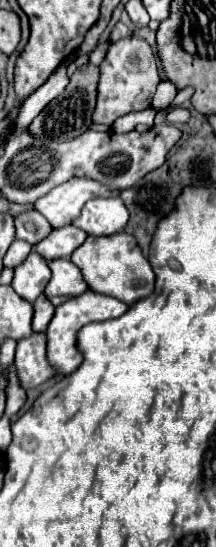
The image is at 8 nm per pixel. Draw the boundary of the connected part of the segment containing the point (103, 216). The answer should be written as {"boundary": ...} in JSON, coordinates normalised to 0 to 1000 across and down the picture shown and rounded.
{"boundary":[[[556,358],[528,362],[435,362],[398,369],[370,395],[333,402],[352,417],[380,417],[426,431],[509,431],[565,424],[593,406],[593,384]]]}

